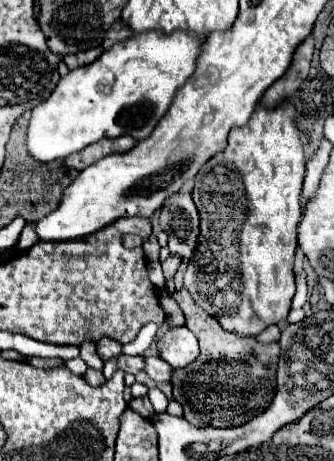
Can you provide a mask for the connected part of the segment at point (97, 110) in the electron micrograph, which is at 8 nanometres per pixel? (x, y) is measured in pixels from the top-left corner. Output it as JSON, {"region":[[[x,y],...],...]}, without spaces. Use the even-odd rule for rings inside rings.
{"region":[[[144,31],[140,33],[140,37],[136,35],[128,41],[112,45],[112,49],[104,51],[94,63],[70,71],[58,81],[52,95],[32,109],[32,117],[26,129],[26,153],[32,155],[32,159],[36,161],[50,163],[54,159],[66,159],[68,155],[78,153],[104,137],[132,135],[136,141],[146,139],[158,125],[160,117],[168,111],[178,87],[194,73],[202,41],[204,39],[200,35],[196,37],[194,33],[186,31]]]}

